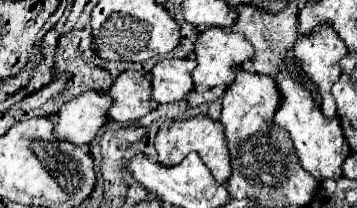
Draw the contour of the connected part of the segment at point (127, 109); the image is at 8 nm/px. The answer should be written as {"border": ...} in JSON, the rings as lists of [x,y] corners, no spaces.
{"border":[[[124,71],[116,77],[108,95],[114,99],[110,119],[118,123],[134,123],[158,107],[150,97],[152,83],[134,71]]]}

